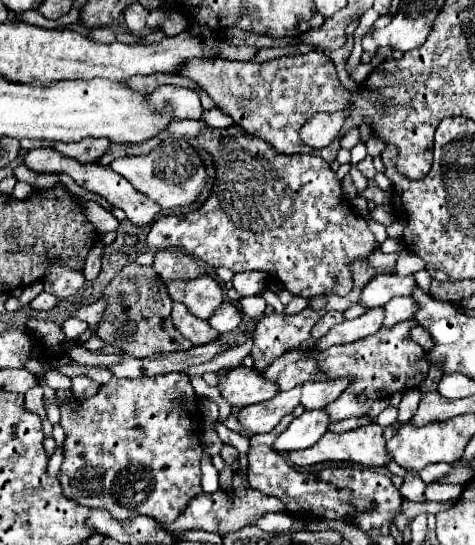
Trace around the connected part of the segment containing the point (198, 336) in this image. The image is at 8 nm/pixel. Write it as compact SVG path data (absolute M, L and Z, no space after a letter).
M173 303L171 319L173 325L181 331L181 335L187 337L193 345L201 345L201 343L209 343L209 339L217 339L217 331L213 331L207 321L193 317L191 311L181 303Z

